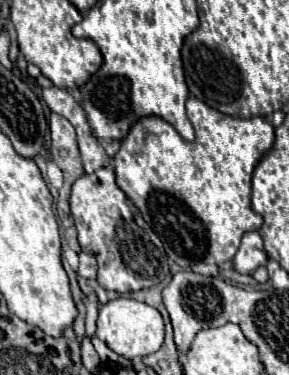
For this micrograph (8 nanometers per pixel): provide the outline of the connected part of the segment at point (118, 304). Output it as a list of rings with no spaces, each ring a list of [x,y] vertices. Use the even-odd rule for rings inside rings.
[[[118,297],[106,305],[102,305],[100,315],[98,315],[98,339],[104,341],[114,353],[126,357],[126,359],[136,359],[136,357],[146,357],[156,353],[162,343],[164,343],[164,321],[162,315],[140,301],[128,299],[128,297]]]

